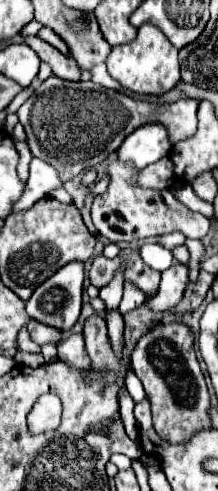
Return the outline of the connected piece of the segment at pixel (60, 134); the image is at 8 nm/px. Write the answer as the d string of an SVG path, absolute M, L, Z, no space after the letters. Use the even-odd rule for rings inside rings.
M51 75L17 109L17 117L25 127L31 153L53 165L65 183L71 177L101 163L107 155L119 149L127 135L145 123L165 125L171 145L191 137L197 131L197 105L199 101L177 101L165 105L135 101L93 81L73 83Z

